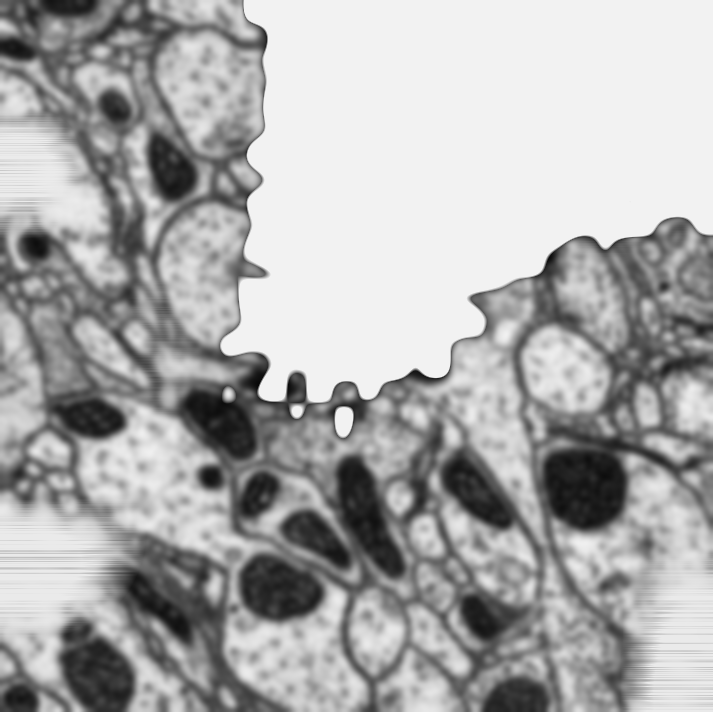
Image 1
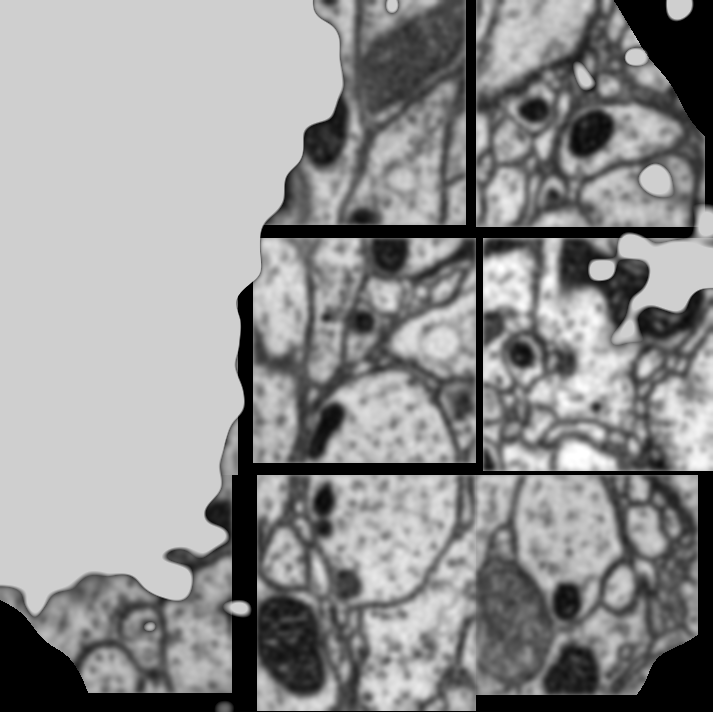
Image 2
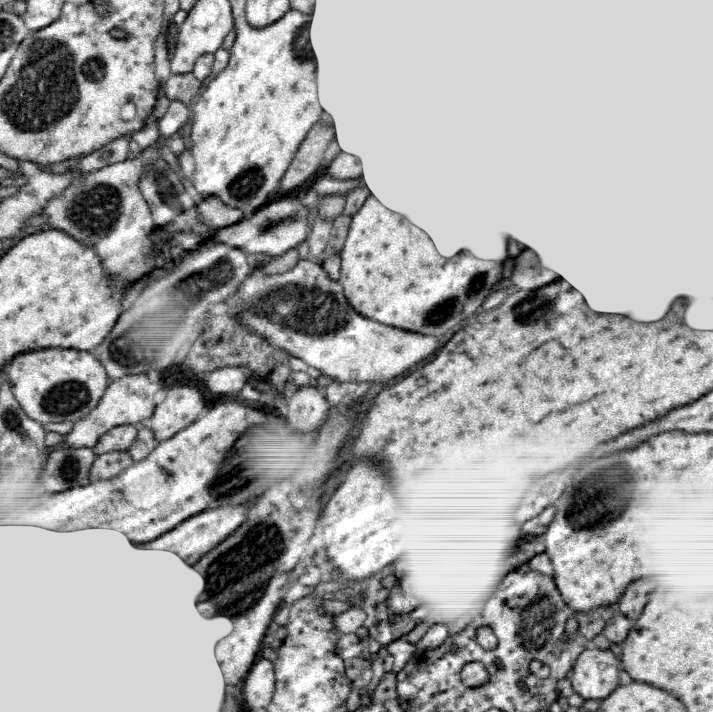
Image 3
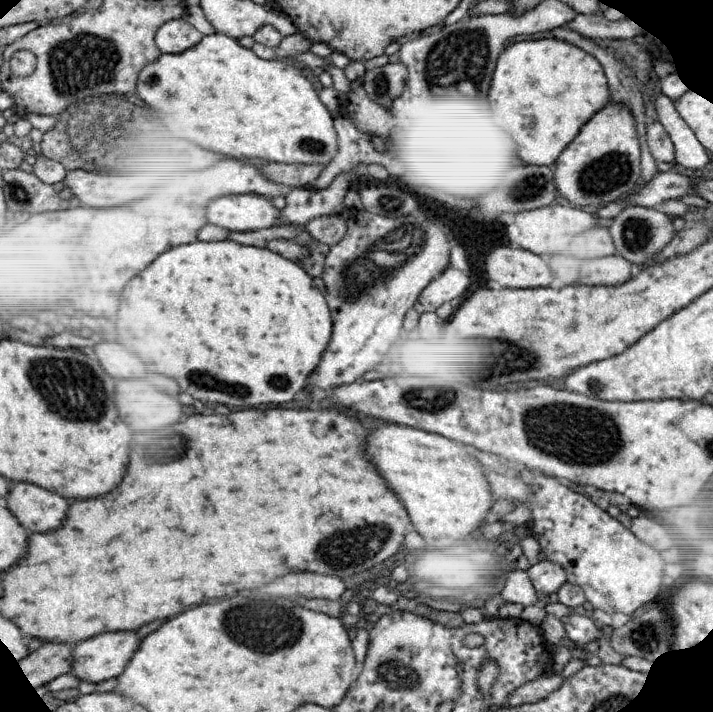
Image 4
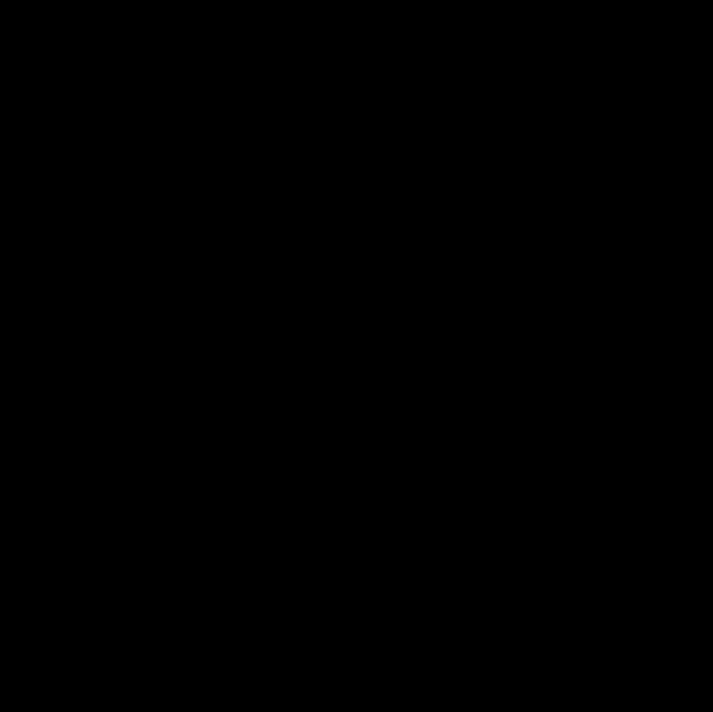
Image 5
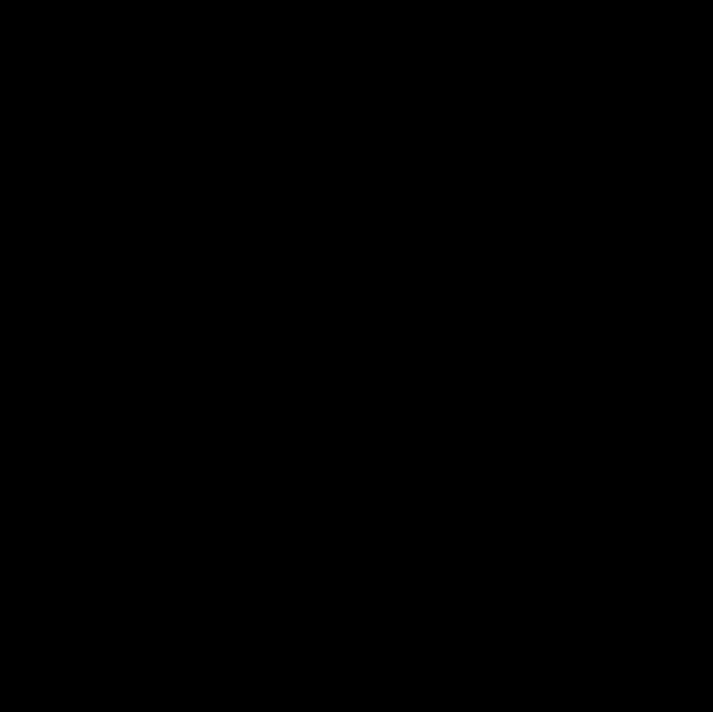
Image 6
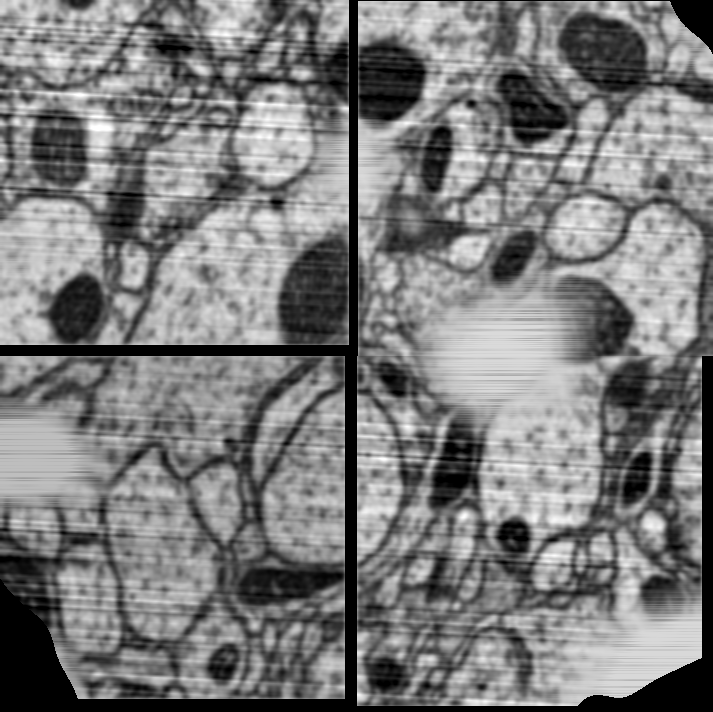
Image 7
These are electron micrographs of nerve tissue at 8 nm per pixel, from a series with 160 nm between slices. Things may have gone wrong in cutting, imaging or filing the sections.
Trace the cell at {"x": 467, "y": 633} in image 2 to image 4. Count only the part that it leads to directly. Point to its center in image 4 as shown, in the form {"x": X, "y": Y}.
{"x": 99, "y": 189}

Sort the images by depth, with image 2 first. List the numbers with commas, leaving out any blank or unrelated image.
2, 4, 3, 1, 7

